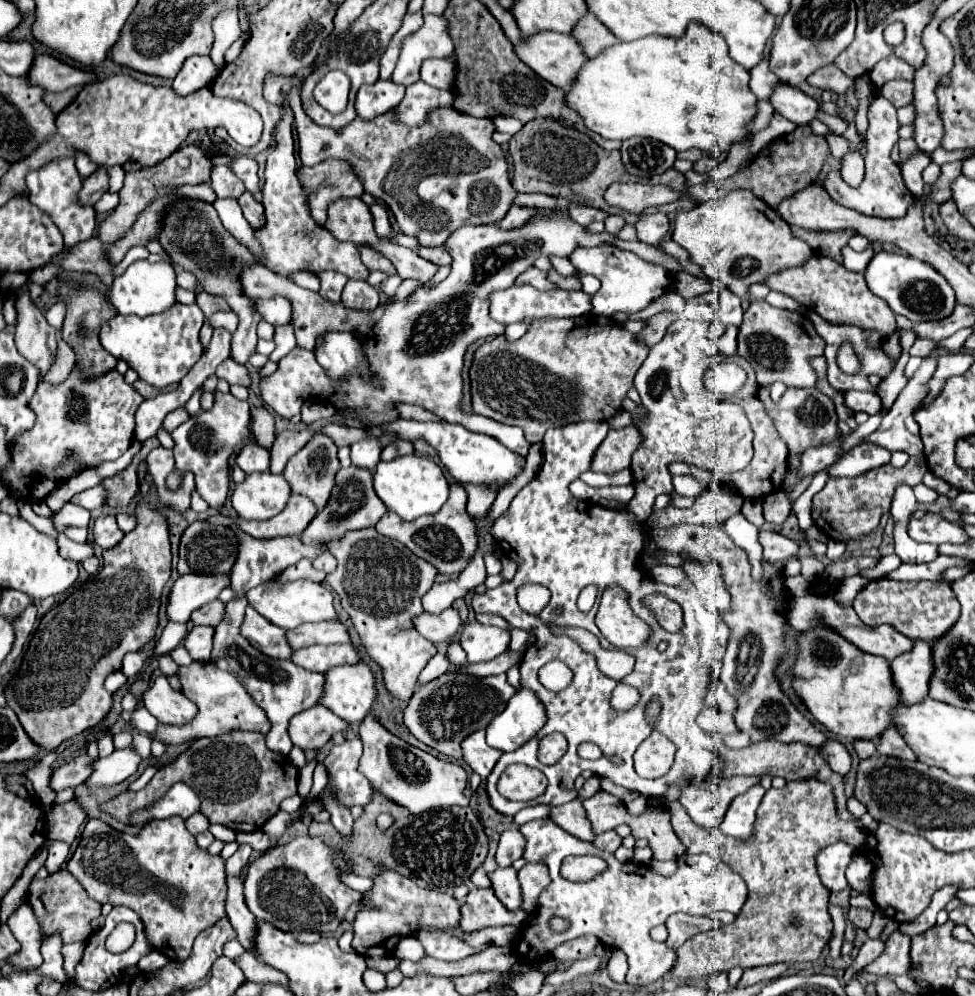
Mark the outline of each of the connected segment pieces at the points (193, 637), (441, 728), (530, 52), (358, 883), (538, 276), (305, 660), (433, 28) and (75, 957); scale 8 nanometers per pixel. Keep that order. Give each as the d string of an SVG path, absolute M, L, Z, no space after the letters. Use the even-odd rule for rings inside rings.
M204 625L204 627L194 627L186 639L184 639L184 647L188 649L188 653L192 655L194 661L208 661L210 653L212 653L212 637L214 637L214 627Z
M448 671L442 677L420 685L418 693L414 691L406 711L404 711L404 725L410 733L426 743L428 747L444 753L446 757L460 759L462 749L460 743L478 729L486 729L490 721L502 713L514 695L514 687L506 681L506 675L492 675L492 677L470 677L462 671Z
M538 33L534 37L524 37L524 43L516 45L516 53L530 69L534 69L534 73L538 73L538 77L562 89L568 89L574 83L578 69L588 61L580 43L572 35L564 33Z
M344 875L342 879L344 879L346 885L350 885L352 889L356 889L356 891L360 891L360 893L366 893L366 891L372 889L372 879L364 879L364 877L360 877L360 875L348 875L348 877Z
M532 267L532 269L528 269L524 275L520 275L520 277L516 279L516 285L532 285L532 287L536 287L536 289L540 289L540 291L554 289L554 285L546 279L546 273L540 271L540 269L536 269L536 267Z
M312 645L294 651L292 661L308 671L326 673L338 665L354 665L360 657L352 645Z
M424 15L424 25L416 33L410 33L402 41L400 57L392 79L404 83L404 87L420 79L420 67L426 59L450 59L454 55L454 43L448 33L448 21L442 15Z
M70 943L62 947L62 955L64 955L64 969L66 973L74 979L74 967L80 963L82 959L82 951L84 951L84 943Z

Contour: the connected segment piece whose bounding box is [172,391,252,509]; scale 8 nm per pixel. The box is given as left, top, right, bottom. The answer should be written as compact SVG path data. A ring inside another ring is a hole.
M214 393L214 407L210 411L202 411L198 413L198 417L190 417L186 423L182 423L174 433L172 439L176 443L174 447L174 459L176 459L176 471L184 473L184 471L192 471L196 475L196 485L198 485L198 493L200 497L214 509L222 509L226 499L228 499L228 491L230 491L230 461L236 455L236 451L250 443L250 403L248 401L240 401L236 399L232 393Z

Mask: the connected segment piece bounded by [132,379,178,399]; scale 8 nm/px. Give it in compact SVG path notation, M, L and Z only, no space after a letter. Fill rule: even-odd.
M136 381L134 385L132 385L144 399L150 399L150 397L156 397L160 391L174 391L178 385L170 385L170 387L166 387L166 389L156 389L156 387L150 387L148 383L144 383L144 381Z

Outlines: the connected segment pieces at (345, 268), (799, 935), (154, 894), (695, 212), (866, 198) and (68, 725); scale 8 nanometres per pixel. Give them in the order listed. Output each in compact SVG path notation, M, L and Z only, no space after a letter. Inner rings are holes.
M284 107L286 113L282 121L274 129L276 147L270 151L266 159L264 169L264 185L262 185L262 197L266 207L266 223L262 229L254 229L254 235L258 237L262 251L264 251L264 267L278 275L292 275L298 271L308 273L322 273L328 269L345 274L350 279L368 279L370 271L362 265L358 257L358 247L354 243L338 241L328 229L320 227L312 215L308 205L308 193L302 189L298 177L296 177L296 157L294 157L294 139L292 139L292 109Z
M806 779L806 781L788 781L784 789L770 789L760 807L758 807L758 819L754 825L754 833L748 841L738 841L734 837L724 835L720 829L702 829L698 825L680 823L680 815L684 815L684 809L678 801L666 803L672 819L672 827L676 823L676 829L688 831L686 833L686 849L688 853L708 853L720 857L728 867L736 867L736 873L746 881L748 885L748 899L744 907L738 913L738 919L732 925L722 925L720 929L698 933L696 937L688 939L682 947L678 947L678 961L672 969L672 975L676 977L688 977L688 979L706 979L712 977L718 971L728 971L732 967L760 967L760 965L774 965L774 963L814 963L820 959L824 947L832 939L832 921L828 915L828 897L830 891L820 885L820 877L816 873L816 855L824 847L832 845L834 841L846 839L848 845L862 847L866 841L866 829L858 821L842 821L836 811L836 801L830 785L818 781L818 779Z
M170 817L162 821L148 823L138 835L128 835L110 829L100 819L90 819L82 831L80 845L74 857L68 861L66 869L82 883L86 893L98 903L126 905L134 909L150 935L150 943L160 953L168 955L170 961L184 961L192 953L192 943L198 933L226 917L226 873L224 859L220 855L210 855L196 845L196 839L188 833L180 817Z
M732 191L726 197L700 203L690 211L680 211L676 215L672 239L692 255L692 261L698 263L710 279L722 281L724 287L730 289L738 297L744 297L748 293L750 285L764 283L766 277L770 277L782 269L802 265L804 261L808 261L814 255L814 251L802 239L796 239L792 235L790 225L782 217L778 217L778 213L770 205L766 205L764 201L754 197L750 191Z
M878 95L868 109L868 121L870 121L870 127L865 134L867 153L864 158L865 175L862 185L848 187L848 183L844 183L838 171L830 171L824 179L824 189L836 203L848 209L854 209L858 213L872 215L872 217L886 217L886 219L904 217L908 207L916 203L916 197L904 185L900 167L894 165L894 161L890 159L890 151L898 141L898 129L900 129L900 123L896 119L896 107L886 97Z
M140 463L140 503L136 507L138 525L134 531L126 533L124 539L104 551L104 567L94 577L94 581L82 583L68 595L60 605L48 611L38 629L34 631L26 655L18 667L18 671L6 681L4 697L8 707L18 715L22 727L28 731L34 743L44 747L46 751L54 751L60 743L80 735L86 729L98 725L108 711L112 709L112 695L104 689L104 679L122 669L122 659L130 651L140 651L148 641L156 635L156 625L160 623L160 597L166 581L170 579L170 539L168 539L168 523L166 515L160 511L152 511L148 503L144 503L144 495L148 493L148 485L144 481L146 465ZM146 619L152 627L146 627Z

